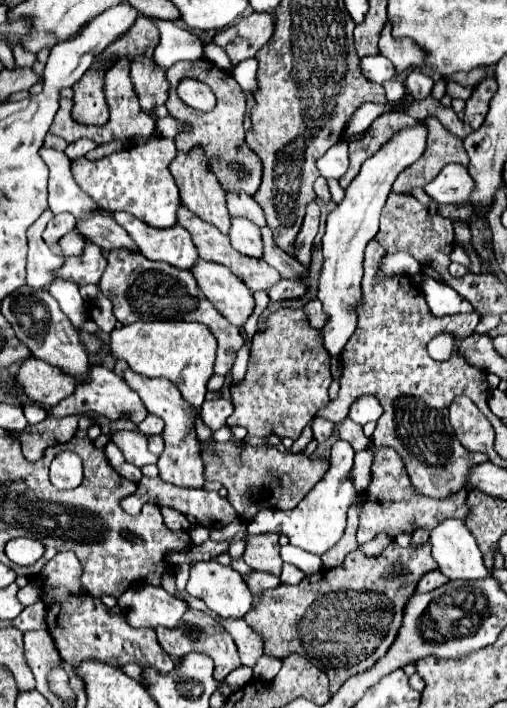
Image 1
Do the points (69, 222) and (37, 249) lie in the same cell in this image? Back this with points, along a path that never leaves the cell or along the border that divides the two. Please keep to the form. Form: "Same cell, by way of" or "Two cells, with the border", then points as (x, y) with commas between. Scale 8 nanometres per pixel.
Two cells, with the border (53, 216), (52, 220), (47, 224), (46, 230), (43, 232), (43, 238), (49, 246), (54, 248)

